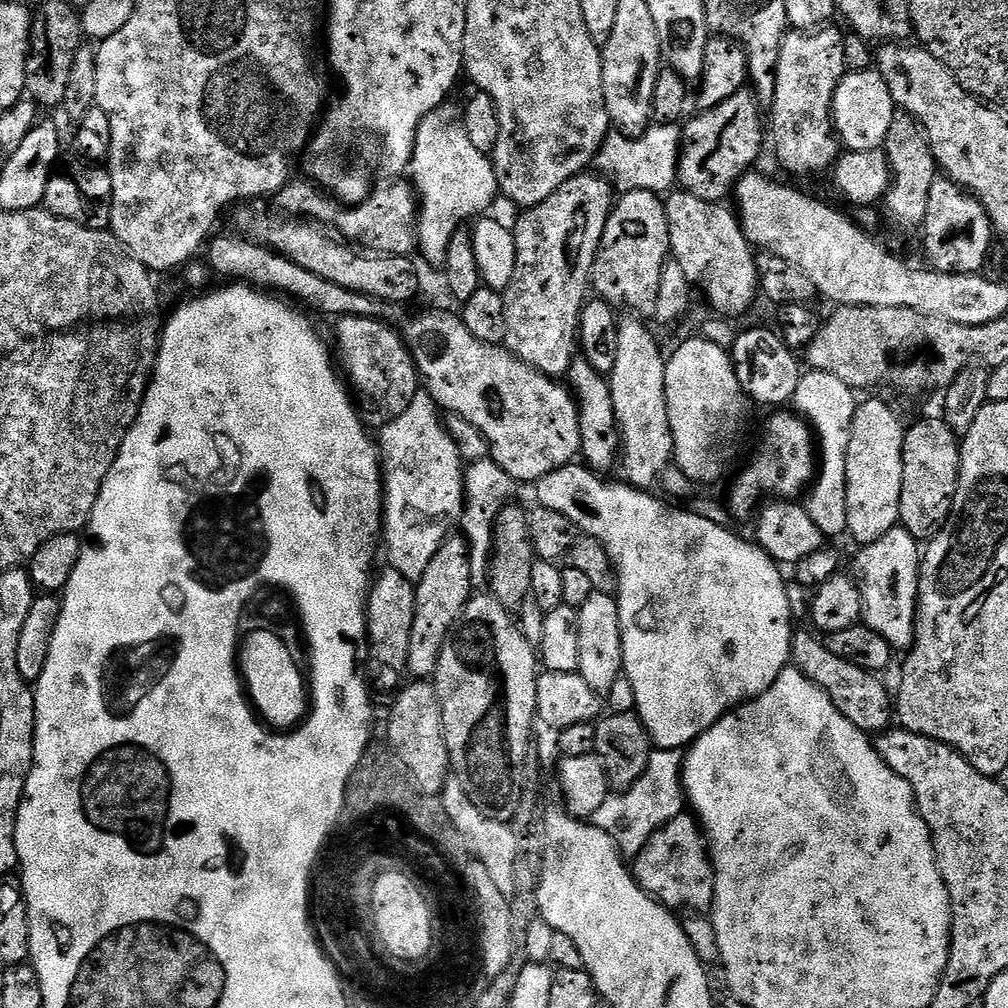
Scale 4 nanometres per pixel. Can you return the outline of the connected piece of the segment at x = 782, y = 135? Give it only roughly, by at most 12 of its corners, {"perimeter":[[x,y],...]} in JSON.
{"perimeter":[[836,26],[789,31],[770,144],[812,176],[842,155],[832,103],[849,71]]}

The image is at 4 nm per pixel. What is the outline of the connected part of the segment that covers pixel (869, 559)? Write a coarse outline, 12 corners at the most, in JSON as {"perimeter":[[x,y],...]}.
{"perimeter":[[897,526],[859,551],[863,623],[916,641],[921,545]]}

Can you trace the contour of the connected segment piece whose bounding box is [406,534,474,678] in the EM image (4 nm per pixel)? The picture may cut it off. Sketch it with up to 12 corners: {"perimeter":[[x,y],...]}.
{"perimeter":[[463,535],[442,542],[415,585],[407,675],[435,677],[474,595]]}

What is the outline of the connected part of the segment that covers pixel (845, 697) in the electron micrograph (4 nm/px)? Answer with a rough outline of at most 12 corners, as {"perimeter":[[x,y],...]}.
{"perimeter":[[793,635],[791,663],[869,734],[894,724],[877,673],[830,654],[819,635]]}

